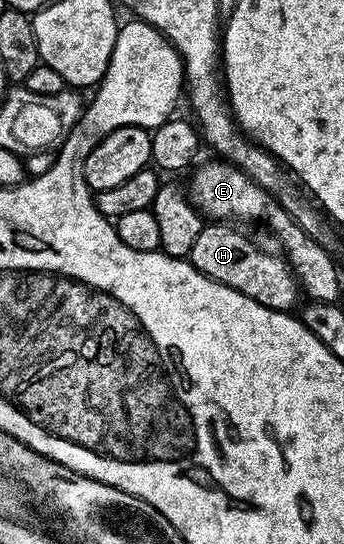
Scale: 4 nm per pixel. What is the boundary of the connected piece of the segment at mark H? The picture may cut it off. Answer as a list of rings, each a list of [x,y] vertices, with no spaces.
[[[230,222],[207,223],[200,230],[200,238],[196,238],[192,246],[188,257],[190,263],[208,278],[224,286],[232,286],[232,290],[240,290],[240,294],[260,302],[260,306],[274,308],[277,312],[293,309],[293,304],[299,303],[300,285],[294,279],[290,265],[281,255],[273,256],[257,248],[238,228],[241,227]]]

